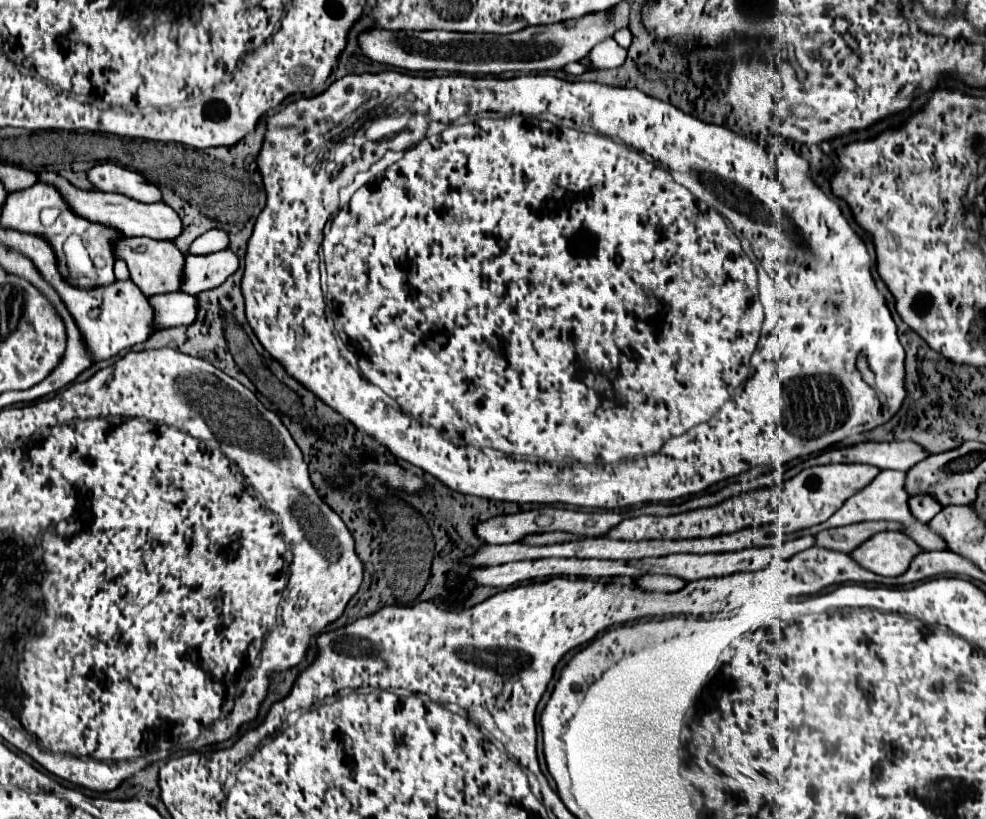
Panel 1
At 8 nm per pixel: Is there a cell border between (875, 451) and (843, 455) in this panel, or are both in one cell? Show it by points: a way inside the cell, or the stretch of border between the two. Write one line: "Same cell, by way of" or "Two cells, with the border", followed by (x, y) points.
Same cell, by way of (859, 452)

